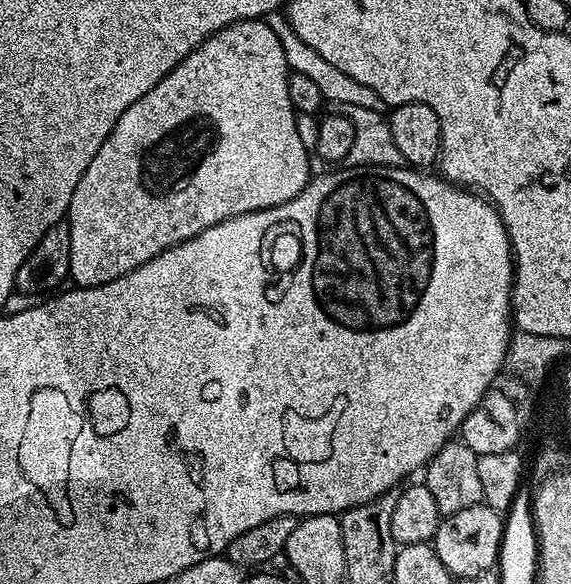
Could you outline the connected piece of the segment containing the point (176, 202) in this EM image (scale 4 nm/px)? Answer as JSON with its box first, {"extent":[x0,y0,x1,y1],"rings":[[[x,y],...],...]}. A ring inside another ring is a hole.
{"extent":[66,18,310,287],"rings":[[[247,18],[211,34],[198,49],[190,52],[190,56],[186,56],[186,60],[182,60],[182,64],[178,64],[169,74],[162,76],[162,80],[158,80],[158,84],[154,84],[154,88],[150,88],[150,92],[146,92],[142,100],[134,100],[134,104],[130,104],[130,108],[126,108],[122,116],[118,116],[118,124],[114,124],[102,148],[98,148],[94,160],[90,160],[90,168],[86,168],[82,180],[78,180],[78,188],[74,188],[74,196],[70,196],[66,221],[70,228],[68,273],[71,281],[76,281],[73,283],[77,287],[82,287],[118,280],[118,276],[126,276],[126,272],[146,264],[146,260],[154,260],[154,256],[166,252],[166,248],[182,244],[198,236],[198,232],[222,220],[242,216],[246,212],[274,208],[278,204],[286,204],[294,200],[298,192],[302,192],[302,188],[306,188],[306,184],[310,181],[310,173],[308,174],[310,152],[302,146],[301,137],[298,136],[297,112],[290,104],[289,73],[290,69],[278,36],[264,20]]]}

